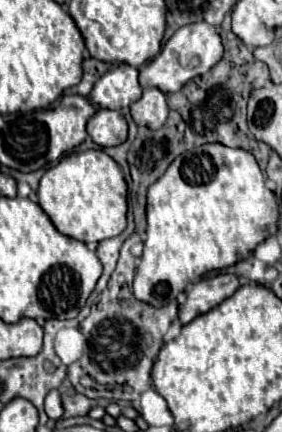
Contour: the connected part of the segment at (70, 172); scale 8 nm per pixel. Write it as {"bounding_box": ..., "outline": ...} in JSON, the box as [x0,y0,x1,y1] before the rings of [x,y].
{"bounding_box":[38,150,126,244],"outline":[[[86,150],[64,156],[44,172],[38,186],[38,204],[64,236],[92,244],[114,238],[126,228],[126,192],[120,166],[102,150]]]}

